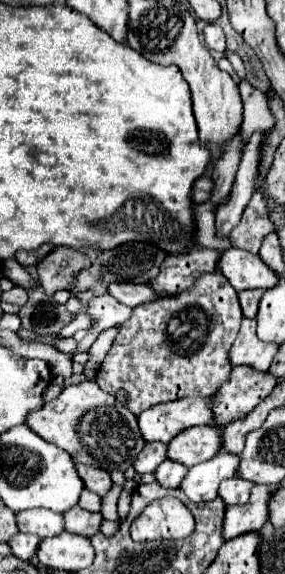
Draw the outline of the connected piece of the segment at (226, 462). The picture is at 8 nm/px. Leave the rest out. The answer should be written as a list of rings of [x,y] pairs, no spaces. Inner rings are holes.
[[[220,451],[210,461],[194,465],[188,471],[188,475],[182,479],[180,489],[194,503],[216,499],[218,497],[220,481],[224,481],[228,477],[234,477],[234,473],[238,471],[238,457],[240,455]]]

